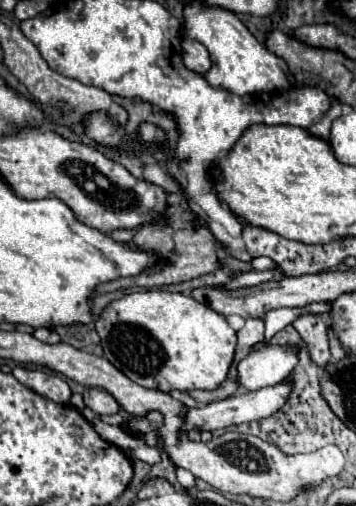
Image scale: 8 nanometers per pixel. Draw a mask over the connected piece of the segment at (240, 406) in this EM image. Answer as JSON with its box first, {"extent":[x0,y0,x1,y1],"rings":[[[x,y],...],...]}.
{"extent":[183,377,293,431],"rings":[[[287,377],[285,381],[271,385],[271,387],[265,387],[265,389],[259,389],[259,391],[241,391],[229,399],[223,399],[223,401],[217,401],[211,405],[199,405],[197,409],[189,409],[187,423],[183,429],[189,431],[193,427],[199,427],[201,431],[213,431],[213,429],[223,429],[229,425],[239,425],[239,423],[271,417],[283,407],[283,403],[289,401],[291,391],[293,391],[293,377]]]}

